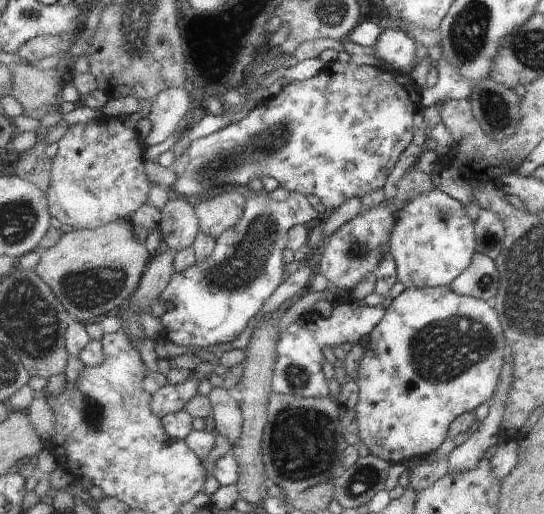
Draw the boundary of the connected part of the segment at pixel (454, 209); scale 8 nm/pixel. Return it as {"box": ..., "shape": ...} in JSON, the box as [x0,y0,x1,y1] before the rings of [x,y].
{"box":[392,188,480,289],"shape":[[[440,188],[412,197],[398,215],[392,238],[399,278],[407,289],[452,286],[473,265],[480,247],[477,220],[468,211],[468,205]]]}

